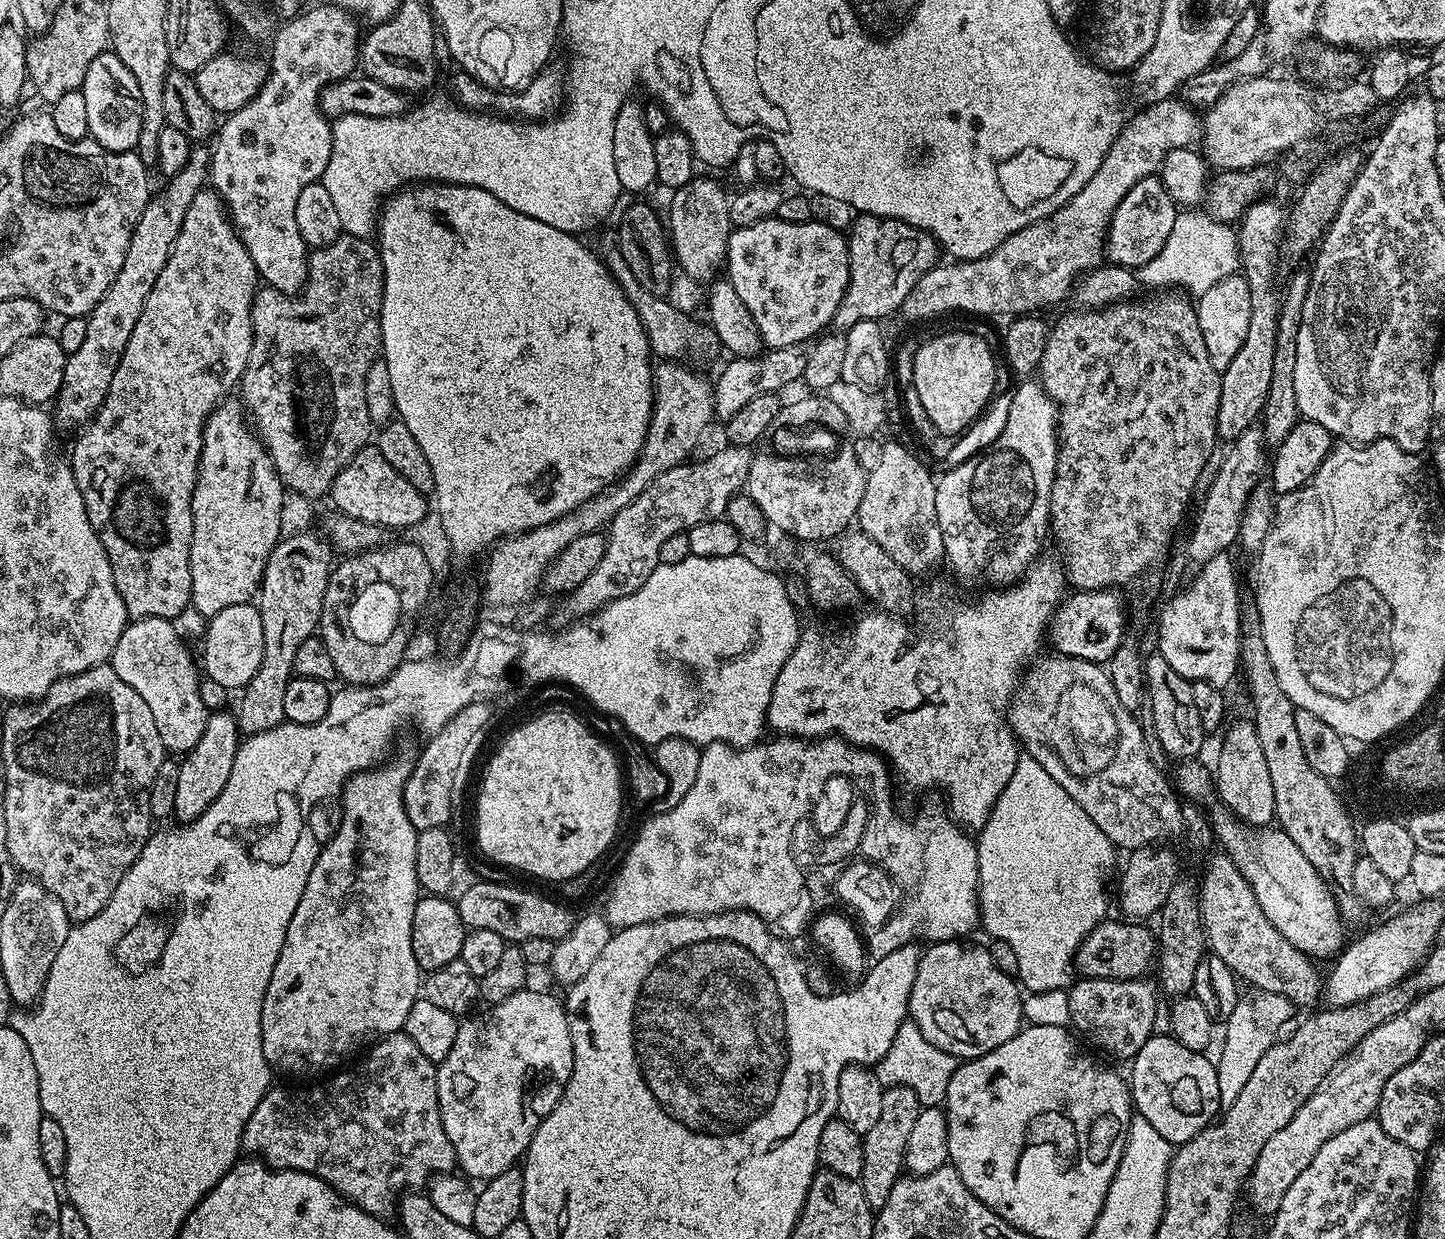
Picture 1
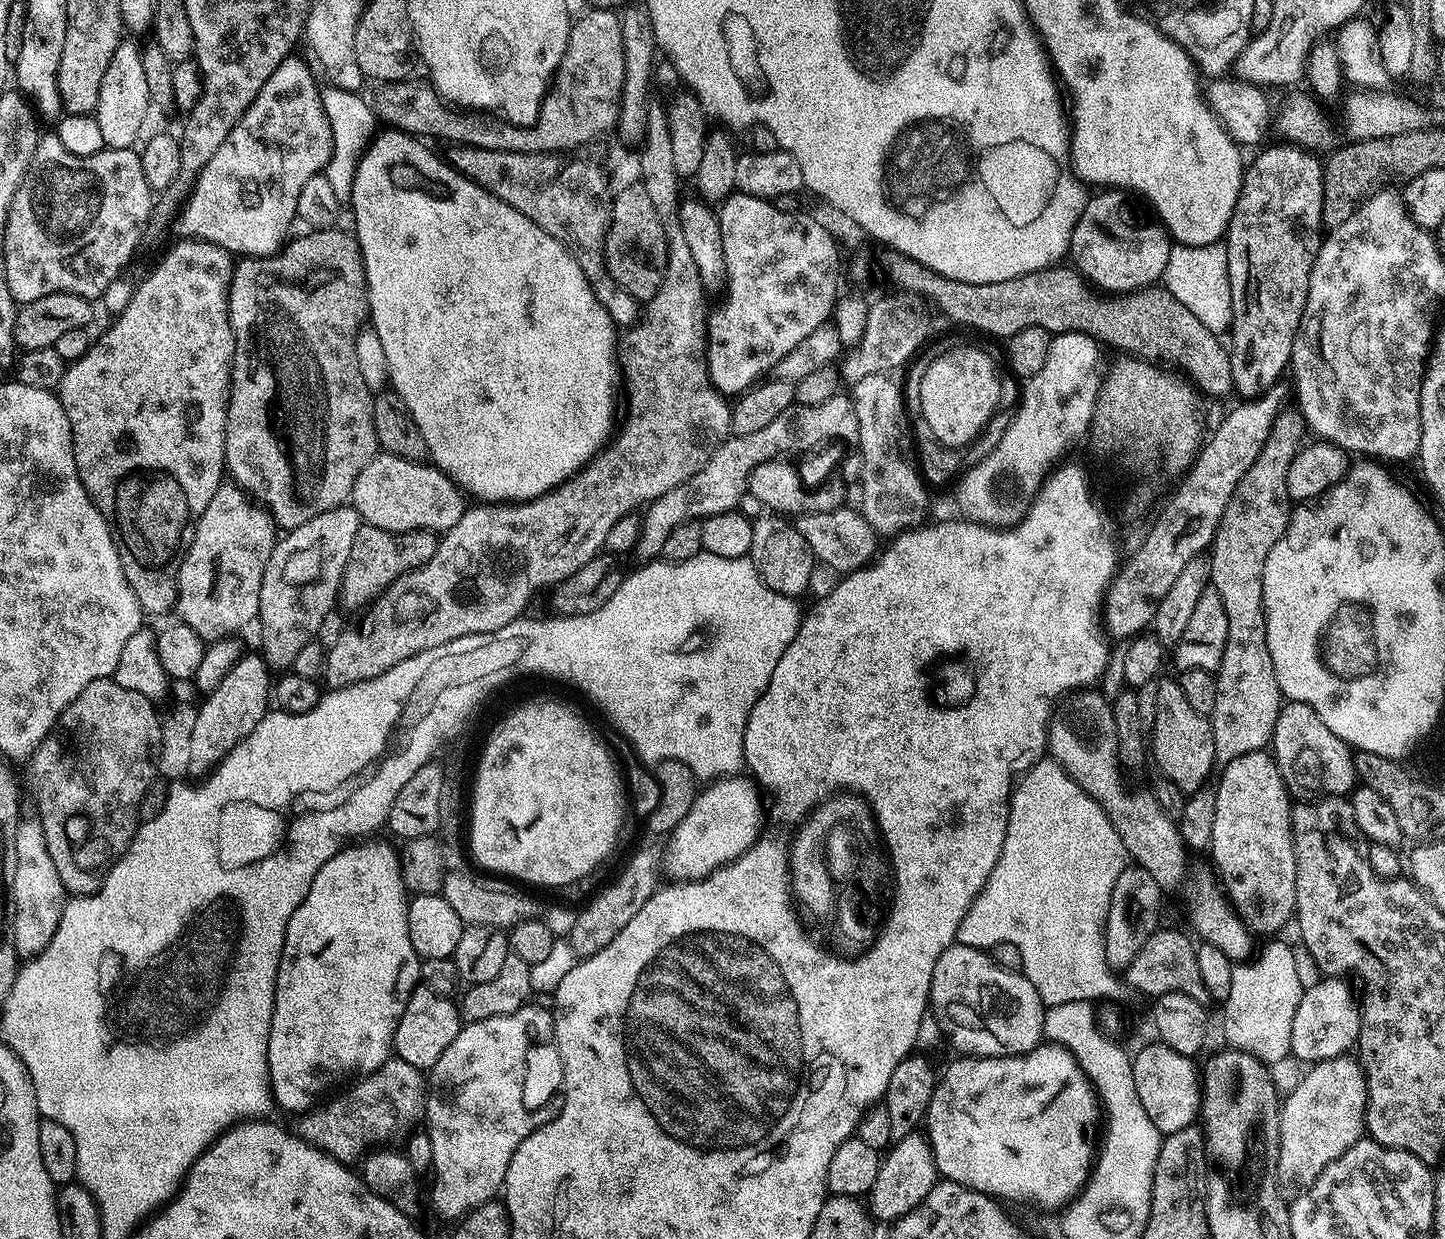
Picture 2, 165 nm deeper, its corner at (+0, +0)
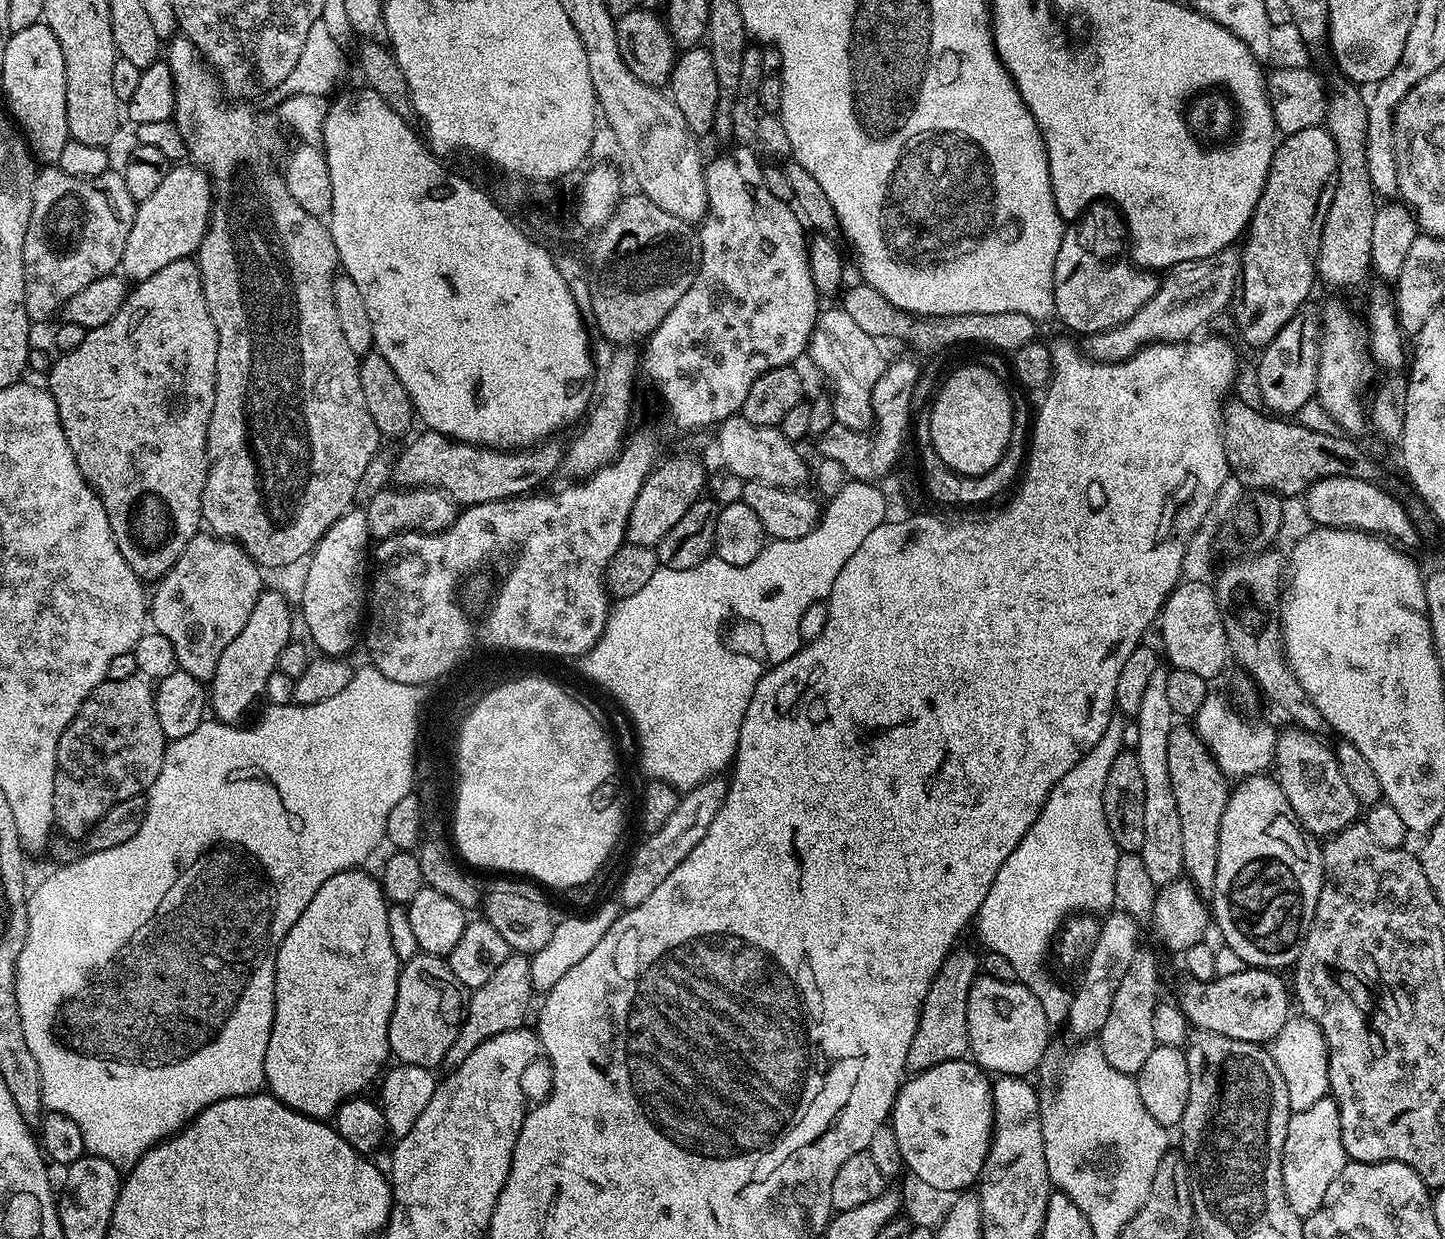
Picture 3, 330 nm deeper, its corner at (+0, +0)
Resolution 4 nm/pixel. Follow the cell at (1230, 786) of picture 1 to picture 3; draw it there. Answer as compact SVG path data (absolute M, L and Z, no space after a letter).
M1261 774L1243 777L1237 784L1240 785L1237 788L1235 785L1229 791L1226 810L1222 810L1222 826L1218 830L1218 874L1214 874L1214 886L1210 893L1210 916L1215 926L1217 924L1220 927L1222 938L1220 940L1228 945L1230 950L1234 950L1234 953L1244 960L1245 965L1269 970L1291 969L1300 956L1304 939L1310 930L1310 922L1314 922L1314 910L1318 906L1318 898L1324 885L1324 853L1321 845L1296 821L1296 815L1290 802L1286 802L1286 794L1282 794L1279 780L1271 775Z

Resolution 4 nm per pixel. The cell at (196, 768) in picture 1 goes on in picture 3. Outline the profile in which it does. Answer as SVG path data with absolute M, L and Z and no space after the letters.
M261 591L250 613L250 622L246 622L238 638L234 638L234 642L222 650L218 670L214 670L214 678L210 681L211 715L221 724L240 726L251 721L265 699L266 682L270 682L270 674L276 671L278 654L282 654L284 647L293 640L292 608L287 598L280 592Z

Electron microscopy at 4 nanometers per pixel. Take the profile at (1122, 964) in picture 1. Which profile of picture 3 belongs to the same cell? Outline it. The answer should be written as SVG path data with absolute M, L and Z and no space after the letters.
M1246 966L1241 972L1217 975L1214 980L1184 978L1178 1007L1193 1029L1264 1046L1282 1030L1290 1015L1290 988L1278 976L1281 975L1266 968Z

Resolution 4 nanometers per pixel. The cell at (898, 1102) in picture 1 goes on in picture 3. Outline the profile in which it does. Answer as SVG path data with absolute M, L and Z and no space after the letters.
M957 946L942 962L940 972L930 982L930 990L918 1018L918 1030L914 1030L914 1042L910 1042L910 1054L906 1054L907 1071L925 1072L930 1066L938 1066L947 1060L963 1060L969 1055L966 1006L970 986L982 968L982 960L968 948Z

